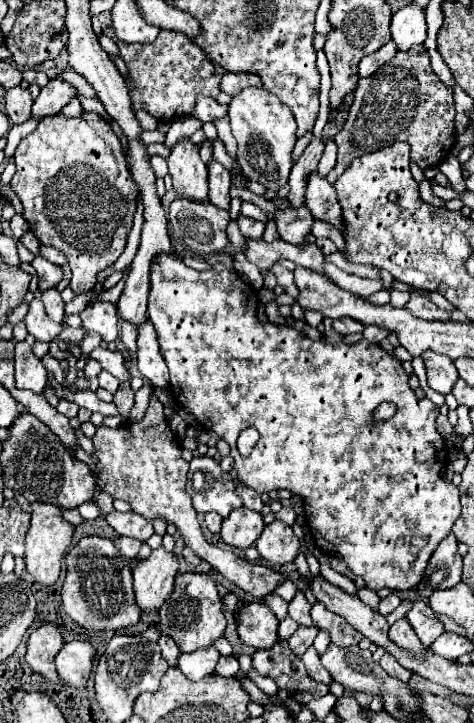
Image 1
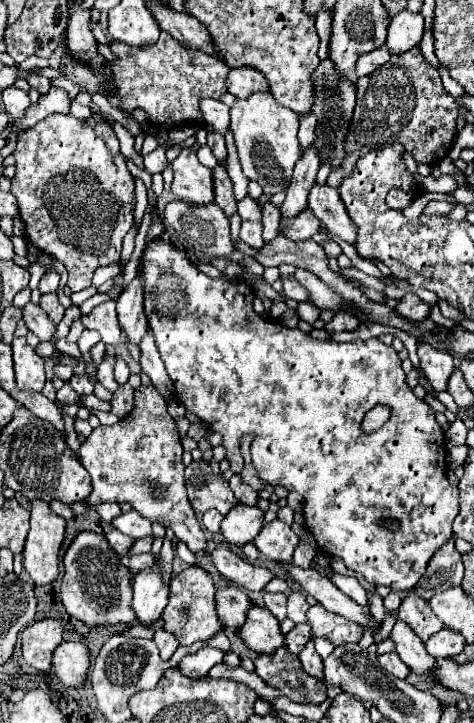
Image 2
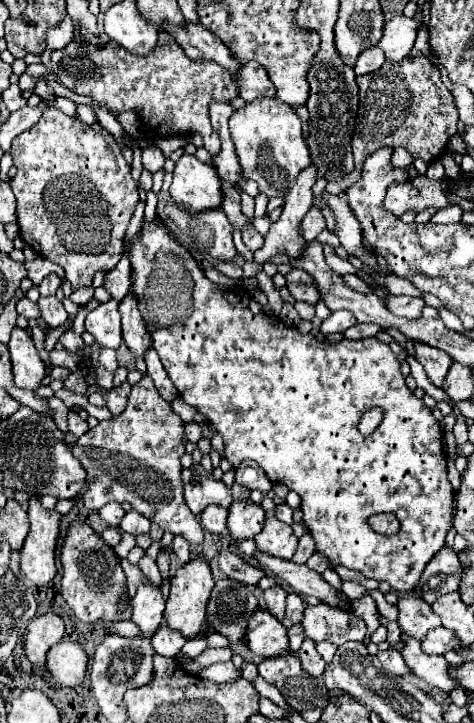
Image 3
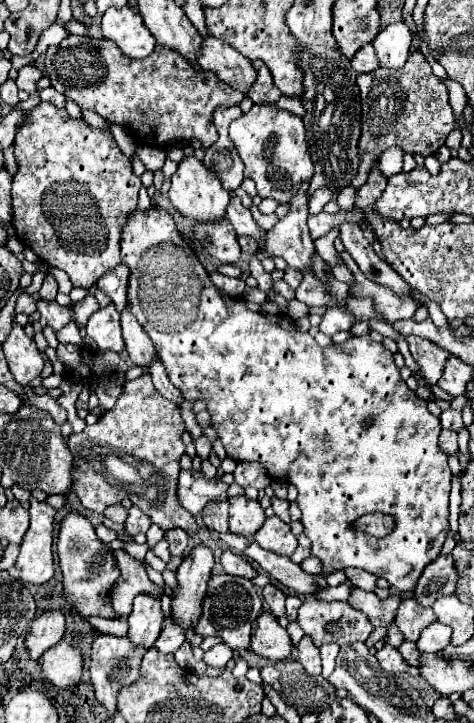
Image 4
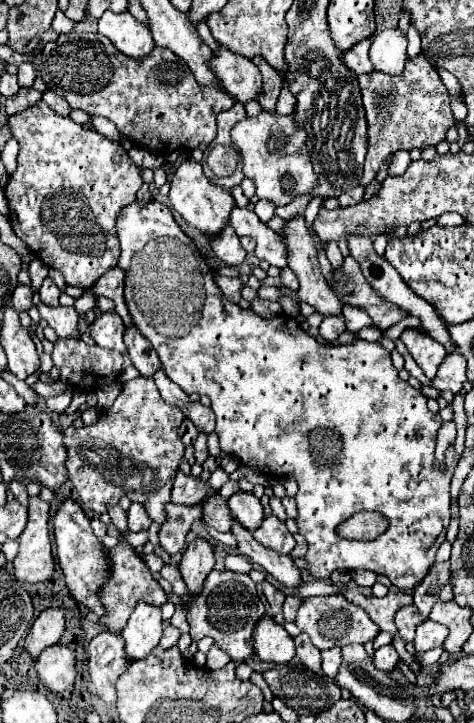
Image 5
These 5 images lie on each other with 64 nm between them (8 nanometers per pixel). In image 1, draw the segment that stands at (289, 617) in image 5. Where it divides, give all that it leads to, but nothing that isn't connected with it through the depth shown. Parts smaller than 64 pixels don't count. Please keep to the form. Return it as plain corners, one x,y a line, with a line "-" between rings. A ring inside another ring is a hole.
298,592
294,596
294,600
288,604
288,616
292,620
296,620
300,626
314,626
312,618
310,618
310,608
312,608
312,604
306,600
304,592

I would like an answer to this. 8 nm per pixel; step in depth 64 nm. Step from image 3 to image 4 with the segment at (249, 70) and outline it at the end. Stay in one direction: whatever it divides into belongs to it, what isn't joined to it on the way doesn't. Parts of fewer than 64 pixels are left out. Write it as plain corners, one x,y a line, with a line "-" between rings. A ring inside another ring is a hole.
252,60
252,66
256,68
256,80
250,86
246,96
254,104
260,104
260,102
274,104
280,98
280,90
272,84
272,74
268,72
268,68
264,68
264,64
260,64
260,60

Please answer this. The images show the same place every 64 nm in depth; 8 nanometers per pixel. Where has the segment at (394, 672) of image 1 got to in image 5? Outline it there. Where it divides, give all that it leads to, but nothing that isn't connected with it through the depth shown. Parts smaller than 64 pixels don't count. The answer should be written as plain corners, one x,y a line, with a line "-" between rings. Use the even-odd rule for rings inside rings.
382,646
374,652
374,664
376,668
384,670
384,672
392,672
396,666
398,666
398,652
394,650
394,646

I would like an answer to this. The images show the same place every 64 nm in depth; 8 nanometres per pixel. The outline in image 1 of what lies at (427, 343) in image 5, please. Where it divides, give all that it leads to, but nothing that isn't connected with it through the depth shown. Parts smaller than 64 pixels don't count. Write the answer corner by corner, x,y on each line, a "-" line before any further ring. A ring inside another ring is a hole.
424,352
422,360
428,372
428,386
440,394
450,394
458,380
454,362
448,360
448,356
440,356
436,352

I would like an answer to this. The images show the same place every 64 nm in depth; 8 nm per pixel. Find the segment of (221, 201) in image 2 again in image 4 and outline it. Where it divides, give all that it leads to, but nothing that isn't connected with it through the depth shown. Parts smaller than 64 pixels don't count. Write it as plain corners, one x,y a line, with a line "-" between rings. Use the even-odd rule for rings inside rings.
234,190
230,192
230,204
226,208
226,214
238,236
254,236
260,244
264,244
264,230
254,222
250,210
242,206
242,202
234,194

